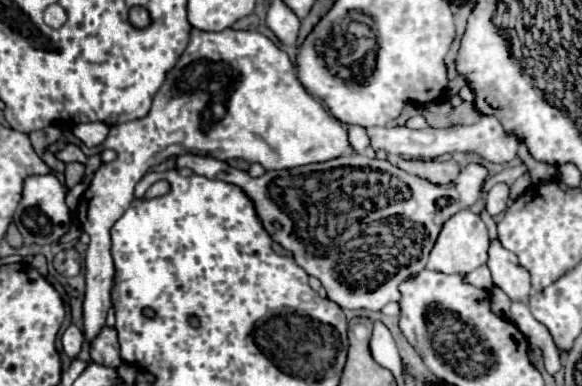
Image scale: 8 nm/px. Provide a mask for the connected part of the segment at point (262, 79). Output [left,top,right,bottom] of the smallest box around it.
[77,28,355,342]

